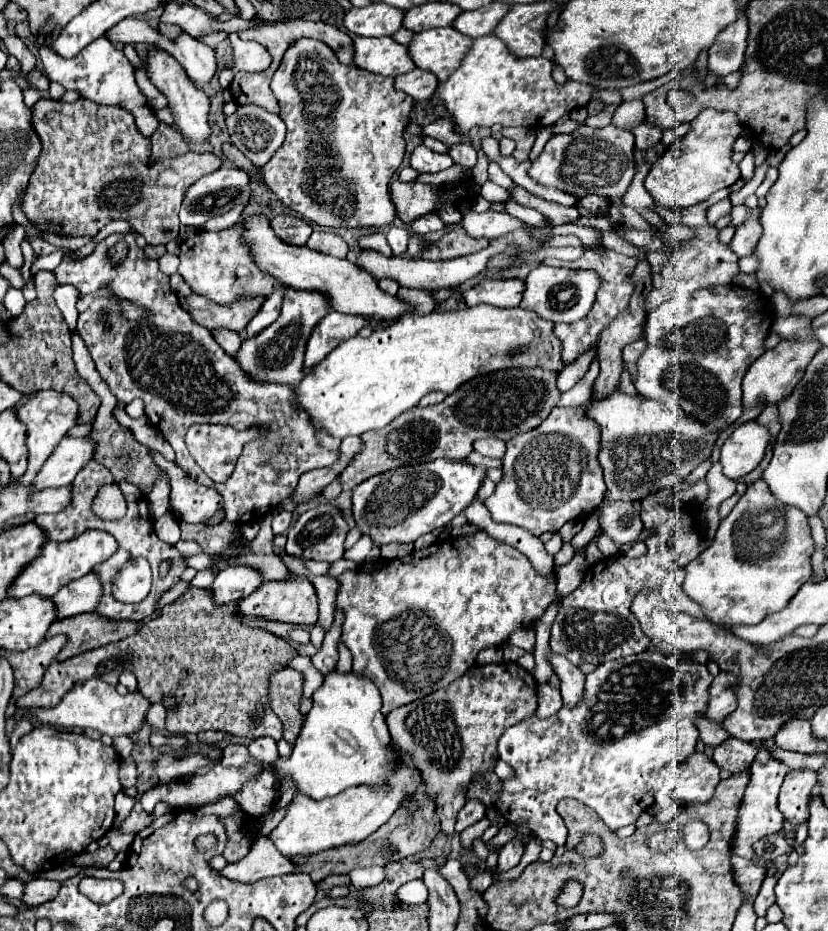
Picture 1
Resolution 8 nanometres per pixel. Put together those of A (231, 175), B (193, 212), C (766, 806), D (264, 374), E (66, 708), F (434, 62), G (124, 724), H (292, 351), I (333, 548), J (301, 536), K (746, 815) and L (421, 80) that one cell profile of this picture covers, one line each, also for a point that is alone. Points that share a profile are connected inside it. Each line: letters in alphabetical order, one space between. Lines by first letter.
A B
C K
D H
E G
F
I J
L

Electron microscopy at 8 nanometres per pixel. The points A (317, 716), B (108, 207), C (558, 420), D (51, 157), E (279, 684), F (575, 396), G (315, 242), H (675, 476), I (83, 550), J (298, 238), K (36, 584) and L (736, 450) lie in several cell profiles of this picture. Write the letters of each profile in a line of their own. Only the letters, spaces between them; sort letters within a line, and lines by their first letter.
A
B D
C
E
F
G
H
I K
J
L

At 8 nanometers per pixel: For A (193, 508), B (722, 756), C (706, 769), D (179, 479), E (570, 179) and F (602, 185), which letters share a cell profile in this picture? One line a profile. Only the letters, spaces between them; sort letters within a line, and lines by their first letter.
A D
B
C
E F

